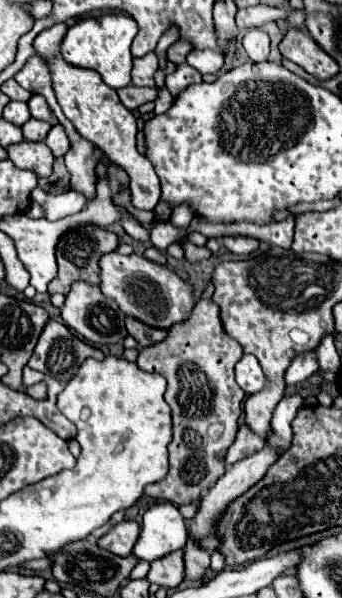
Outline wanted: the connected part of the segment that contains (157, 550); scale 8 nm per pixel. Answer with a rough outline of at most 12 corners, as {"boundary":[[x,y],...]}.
{"boundary":[[173,503],[153,505],[133,553],[155,561],[187,543]]}

